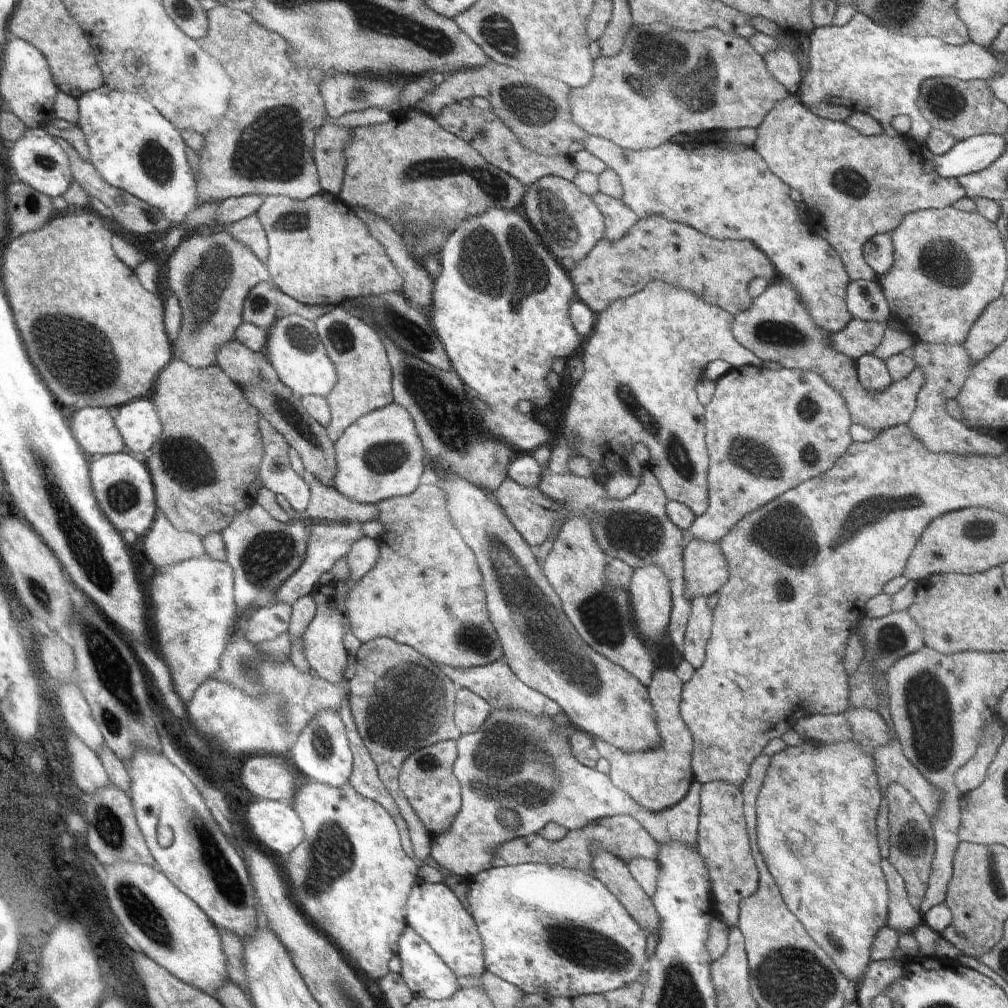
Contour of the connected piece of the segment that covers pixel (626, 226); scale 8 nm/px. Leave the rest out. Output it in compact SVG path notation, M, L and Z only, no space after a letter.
M600 191L591 197L605 220L604 239L611 241L621 239L640 220L622 199L605 195Z

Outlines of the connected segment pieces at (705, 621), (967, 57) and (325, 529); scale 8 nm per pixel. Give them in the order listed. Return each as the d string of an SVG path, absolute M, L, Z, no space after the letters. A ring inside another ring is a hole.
M698 595L691 599L691 613L685 628L685 639L680 651L695 669L705 661L705 652L711 637L713 611L707 605L707 597Z
M857 12L844 26L818 27L808 34L810 38L810 67L799 85L799 100L806 106L830 103L850 107L853 111L869 114L877 120L883 132L891 138L897 135L891 125L892 119L898 115L911 118L910 138L923 146L927 136L933 129L931 124L919 111L917 100L919 90L926 79L938 77L956 77L963 81L987 81L996 77L1003 66L999 58L990 49L972 42L963 45L947 45L936 37L911 37L890 30L864 13Z
M322 522L322 524L312 525L311 532L302 564L280 585L280 588L274 593L272 602L265 603L265 606L287 604L290 608L299 598L310 595L313 588L320 582L321 576L330 572L332 565L344 559L350 552L354 542L364 537L360 531L360 524L353 523Z

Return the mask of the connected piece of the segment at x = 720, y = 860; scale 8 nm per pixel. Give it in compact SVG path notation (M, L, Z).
M712 781L702 785L699 799L701 809L696 848L708 869L717 918L730 928L736 927L740 901L752 896L759 885L759 872L749 843L743 811L743 792L730 783Z

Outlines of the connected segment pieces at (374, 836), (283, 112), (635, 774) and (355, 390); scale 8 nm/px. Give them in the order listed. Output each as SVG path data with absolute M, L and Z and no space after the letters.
M309 780L295 794L291 805L306 832L304 842L292 850L284 864L294 888L294 899L298 898L300 910L316 928L330 936L356 969L366 972L370 978L384 978L390 972L388 963L398 954L398 941L407 924L407 902L412 884L418 879L418 862L404 854L392 815L381 804L358 794L350 784L335 787Z
M218 4L207 11L207 17L209 31L199 45L222 63L234 80L234 88L230 110L204 135L205 145L196 151L200 158L200 169L194 170L199 206L204 203L219 204L227 198L246 195L280 195L303 201L324 192L319 183L312 150L315 136L327 118L325 102L319 89L326 72L299 68L287 53L286 40L278 34L270 34L270 30L264 30L243 10Z
M657 668L647 686L650 702L656 714L658 732L662 738L658 747L645 751L623 751L589 735L594 746L597 746L599 755L610 764L611 769L607 774L610 780L639 805L651 811L666 810L677 805L688 794L690 785L695 781L691 767L693 738L679 711L682 687L683 682L675 671Z
M342 306L331 308L314 324L339 378L325 398L331 410L331 421L325 429L328 438L335 443L362 415L393 402L392 371L381 336L370 324Z

